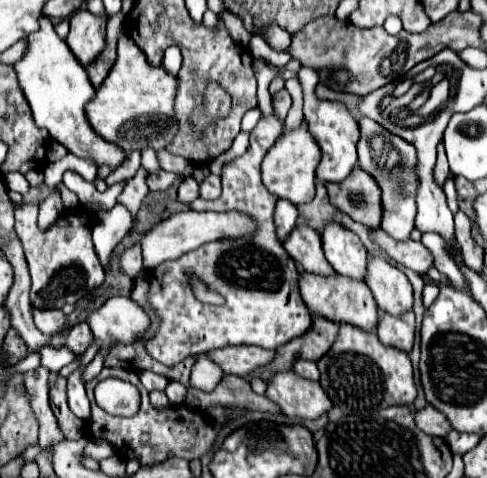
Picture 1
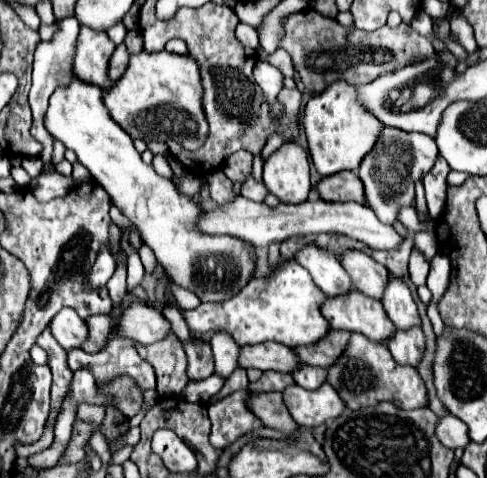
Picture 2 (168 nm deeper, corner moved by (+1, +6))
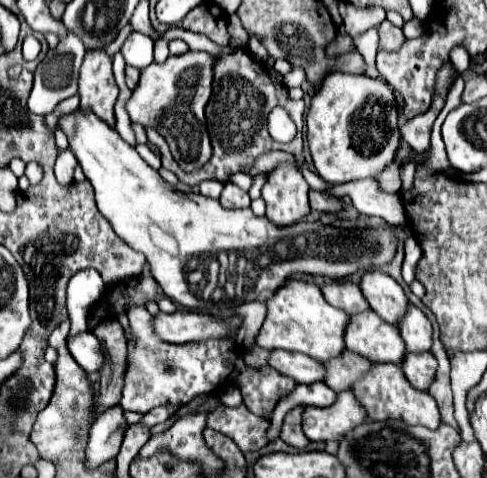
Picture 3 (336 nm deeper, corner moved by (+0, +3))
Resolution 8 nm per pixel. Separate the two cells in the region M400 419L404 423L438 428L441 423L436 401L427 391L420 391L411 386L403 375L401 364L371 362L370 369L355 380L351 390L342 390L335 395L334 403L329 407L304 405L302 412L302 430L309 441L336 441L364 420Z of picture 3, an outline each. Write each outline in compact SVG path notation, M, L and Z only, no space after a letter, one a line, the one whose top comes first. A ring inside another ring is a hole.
M371 362L370 369L355 380L351 391L366 410L367 418L372 420L400 419L404 423L430 429L438 428L441 423L436 401L427 391L411 386L406 375L403 375L401 364Z
M342 390L337 392L334 403L331 403L329 407L316 407L305 404L302 412L302 430L304 435L309 438L309 441L339 442L342 436L357 427L358 424L364 423L366 419L366 410L355 399L352 391Z

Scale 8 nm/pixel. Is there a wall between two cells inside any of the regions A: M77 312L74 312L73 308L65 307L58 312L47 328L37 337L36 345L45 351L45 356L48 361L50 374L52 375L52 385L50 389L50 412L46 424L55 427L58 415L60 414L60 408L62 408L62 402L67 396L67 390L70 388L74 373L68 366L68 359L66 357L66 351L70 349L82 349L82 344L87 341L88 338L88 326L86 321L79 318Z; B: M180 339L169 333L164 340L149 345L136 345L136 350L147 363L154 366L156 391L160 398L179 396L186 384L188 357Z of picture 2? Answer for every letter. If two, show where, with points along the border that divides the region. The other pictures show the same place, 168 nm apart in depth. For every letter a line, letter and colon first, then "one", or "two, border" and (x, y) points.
A: two, border (49, 325), (53, 337), (66, 350)
B: one

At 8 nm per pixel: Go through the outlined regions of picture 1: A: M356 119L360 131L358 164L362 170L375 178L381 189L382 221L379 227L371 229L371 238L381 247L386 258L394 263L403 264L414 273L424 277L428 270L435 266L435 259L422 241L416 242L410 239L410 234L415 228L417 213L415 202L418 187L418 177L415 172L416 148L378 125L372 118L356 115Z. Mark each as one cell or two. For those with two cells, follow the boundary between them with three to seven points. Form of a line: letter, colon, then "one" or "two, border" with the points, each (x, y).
A: two, border (379, 227), (400, 241), (410, 239)

